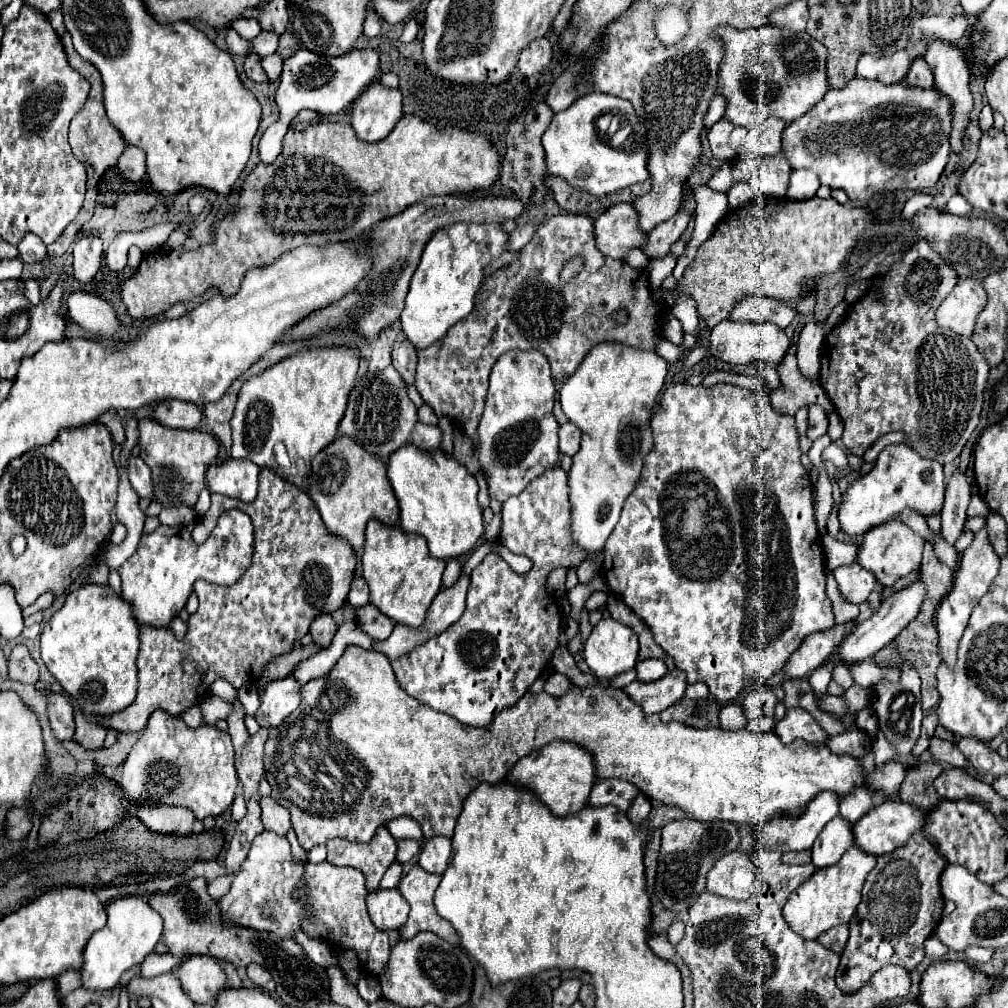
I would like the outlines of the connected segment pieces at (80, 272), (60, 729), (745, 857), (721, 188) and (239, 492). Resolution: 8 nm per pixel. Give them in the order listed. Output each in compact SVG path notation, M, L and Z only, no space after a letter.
M83 236L73 246L73 276L79 282L91 282L103 262L103 242L95 236Z
M37 682L37 690L47 694L49 700L49 722L53 728L53 734L61 740L73 740L75 736L75 712L69 704L69 700L63 694L53 694L51 690L45 688L43 682Z
M733 850L721 856L707 874L707 890L731 898L745 900L755 892L755 864L753 856L743 850Z
M731 160L731 162L725 162L713 176L711 180L705 184L707 188L715 190L715 192L721 192L721 194L727 194L729 188L741 180L747 180L747 174L739 174L739 160Z
M227 460L219 466L209 466L207 482L209 490L239 498L243 502L253 502L257 496L257 476L259 468L249 460Z

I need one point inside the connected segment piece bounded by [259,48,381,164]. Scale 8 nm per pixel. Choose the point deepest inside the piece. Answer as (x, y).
(327, 84)

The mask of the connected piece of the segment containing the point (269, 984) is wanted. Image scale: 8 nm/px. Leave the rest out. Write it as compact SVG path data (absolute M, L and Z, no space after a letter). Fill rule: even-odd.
M251 964L251 966L247 968L247 976L249 976L261 990L265 990L265 992L275 992L275 982L273 982L271 974L269 974L263 966Z

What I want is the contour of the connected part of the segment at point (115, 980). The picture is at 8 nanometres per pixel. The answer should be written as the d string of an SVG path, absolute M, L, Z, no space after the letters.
M141 896L115 898L107 906L107 924L93 932L87 948L83 950L83 966L79 970L81 986L85 990L113 990L119 984L123 972L141 964L143 958L155 950L157 942L161 940L161 930L161 916Z

